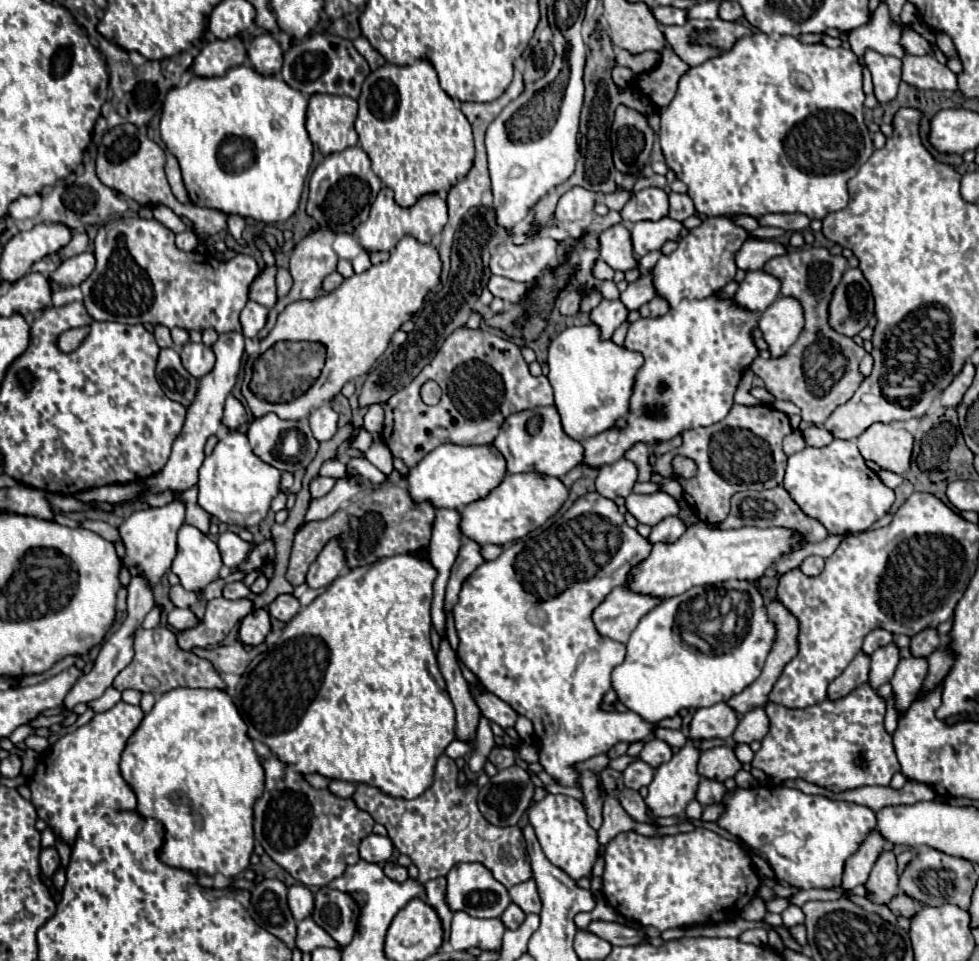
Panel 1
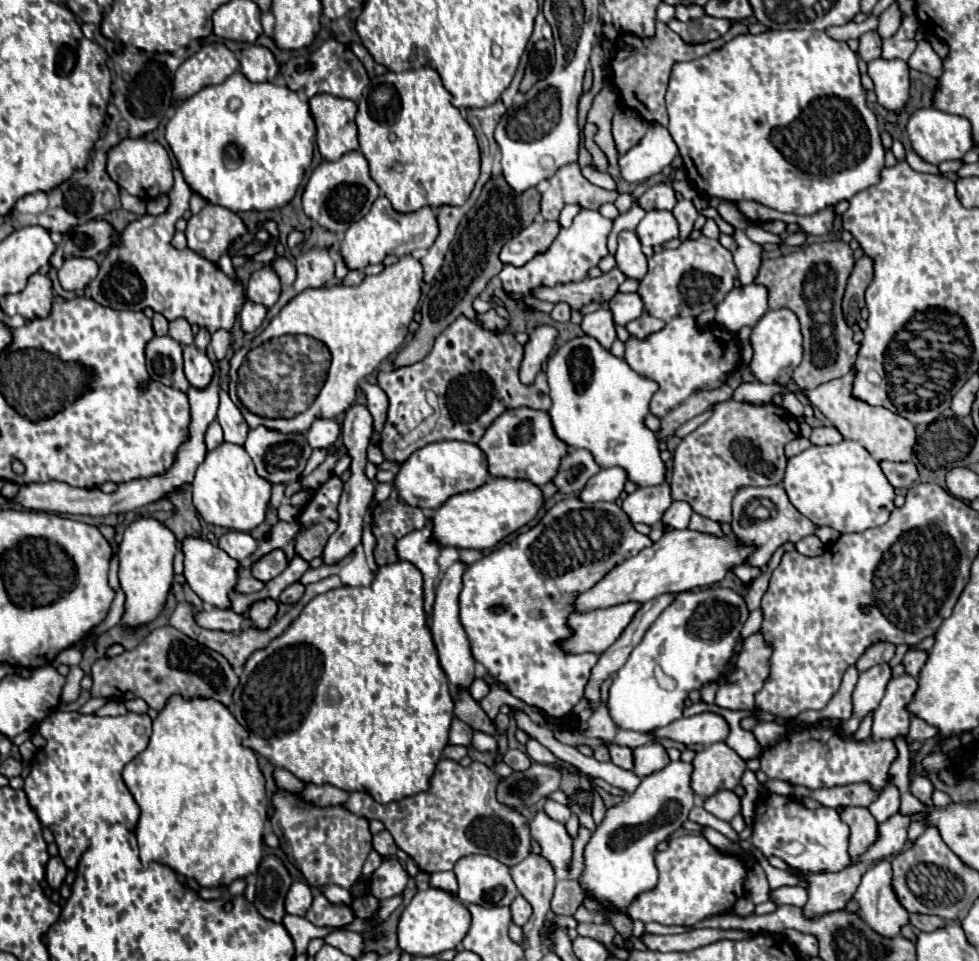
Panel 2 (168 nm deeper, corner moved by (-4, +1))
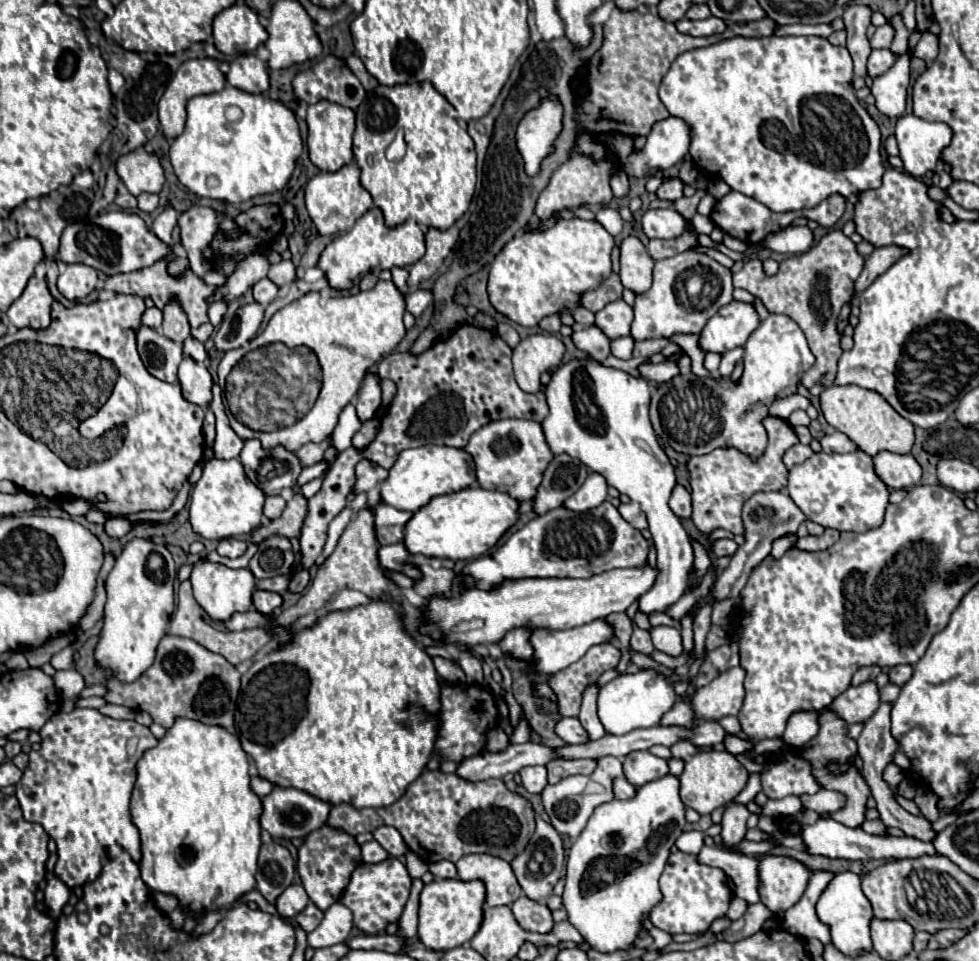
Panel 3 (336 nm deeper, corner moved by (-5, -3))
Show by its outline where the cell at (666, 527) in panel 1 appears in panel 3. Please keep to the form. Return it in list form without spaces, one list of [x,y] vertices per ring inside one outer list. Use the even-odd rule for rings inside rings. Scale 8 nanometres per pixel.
[[[677,486],[671,494],[669,506],[673,510],[673,514],[681,520],[689,520],[691,518],[691,496],[683,486]]]

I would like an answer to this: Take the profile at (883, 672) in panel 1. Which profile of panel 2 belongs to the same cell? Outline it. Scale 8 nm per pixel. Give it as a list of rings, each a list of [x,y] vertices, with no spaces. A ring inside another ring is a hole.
[[[880,664],[880,666],[866,670],[866,672],[860,672],[858,684],[852,692],[852,716],[842,724],[842,732],[846,732],[846,736],[854,736],[860,722],[872,710],[878,708],[890,678],[892,678],[892,674],[890,674],[888,664]]]

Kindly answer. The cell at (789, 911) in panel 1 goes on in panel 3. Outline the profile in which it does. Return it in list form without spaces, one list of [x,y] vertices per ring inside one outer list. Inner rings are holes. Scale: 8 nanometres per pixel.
[[[759,858],[761,902],[773,914],[783,914],[801,900],[809,874],[811,872],[805,866],[791,858]]]

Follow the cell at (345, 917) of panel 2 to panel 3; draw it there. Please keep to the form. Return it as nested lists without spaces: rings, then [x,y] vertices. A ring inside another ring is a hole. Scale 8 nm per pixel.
[[[307,904],[307,908],[303,912],[299,912],[299,916],[295,916],[295,920],[299,922],[299,926],[305,932],[313,932],[319,926],[319,922],[323,920],[323,912],[315,904]]]

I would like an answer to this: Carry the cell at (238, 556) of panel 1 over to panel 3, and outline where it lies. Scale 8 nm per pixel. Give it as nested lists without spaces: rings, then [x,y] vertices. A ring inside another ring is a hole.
[[[225,538],[217,546],[217,552],[221,556],[227,556],[227,558],[239,558],[245,550],[247,550],[247,544],[239,538]]]

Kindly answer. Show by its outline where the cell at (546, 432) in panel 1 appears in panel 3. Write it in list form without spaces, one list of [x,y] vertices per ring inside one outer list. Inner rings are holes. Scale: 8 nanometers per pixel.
[[[495,420],[479,428],[465,448],[473,460],[477,470],[477,480],[487,490],[501,490],[509,496],[517,498],[519,502],[529,500],[535,496],[543,472],[547,470],[549,462],[553,460],[553,452],[543,436],[543,428],[535,420]]]

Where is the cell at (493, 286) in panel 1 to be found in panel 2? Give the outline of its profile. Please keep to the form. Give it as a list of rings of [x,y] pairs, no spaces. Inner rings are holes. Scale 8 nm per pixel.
[[[614,268],[606,274],[600,274],[598,278],[586,278],[582,282],[572,282],[572,284],[558,284],[554,288],[538,288],[534,290],[534,296],[544,302],[566,302],[570,304],[572,310],[580,310],[582,306],[602,300],[610,302],[612,296],[618,292],[618,286],[626,280],[626,276]]]

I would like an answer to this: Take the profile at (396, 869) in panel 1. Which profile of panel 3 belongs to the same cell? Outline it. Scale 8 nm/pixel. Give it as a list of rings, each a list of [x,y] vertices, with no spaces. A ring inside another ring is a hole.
[[[391,856],[379,864],[359,864],[359,868],[351,876],[349,886],[343,890],[341,902],[353,912],[355,928],[363,930],[365,934],[377,934],[385,930],[389,922],[399,920],[409,898],[409,890],[411,878],[407,874],[407,868]]]

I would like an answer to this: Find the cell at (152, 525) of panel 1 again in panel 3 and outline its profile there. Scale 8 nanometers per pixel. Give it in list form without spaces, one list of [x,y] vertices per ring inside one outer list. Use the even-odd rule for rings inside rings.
[[[133,538],[123,546],[121,556],[107,576],[107,604],[105,604],[105,624],[101,640],[95,648],[95,660],[111,668],[121,682],[137,680],[155,658],[159,640],[165,636],[165,626],[175,610],[175,562],[167,546],[155,544],[145,538]],[[153,554],[163,558],[159,572],[149,568],[149,558]]]

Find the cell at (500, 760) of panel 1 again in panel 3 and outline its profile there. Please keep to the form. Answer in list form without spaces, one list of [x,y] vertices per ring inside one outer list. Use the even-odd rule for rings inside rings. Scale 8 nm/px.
[[[525,766],[519,770],[523,786],[527,792],[539,794],[547,786],[547,770],[545,766]]]

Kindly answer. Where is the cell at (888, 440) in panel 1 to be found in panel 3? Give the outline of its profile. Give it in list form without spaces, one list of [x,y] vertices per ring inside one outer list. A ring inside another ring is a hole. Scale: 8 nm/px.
[[[827,386],[819,396],[821,412],[833,428],[843,432],[859,450],[875,456],[883,450],[893,454],[909,454],[915,442],[913,424],[899,416],[877,392],[859,388],[859,386]]]

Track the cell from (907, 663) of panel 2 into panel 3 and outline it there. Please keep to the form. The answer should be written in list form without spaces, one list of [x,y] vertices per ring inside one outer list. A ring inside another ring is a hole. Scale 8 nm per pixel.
[[[899,664],[899,666],[893,666],[891,672],[889,672],[889,678],[891,682],[895,682],[897,686],[903,686],[907,684],[907,680],[913,676],[913,666],[909,664]]]

